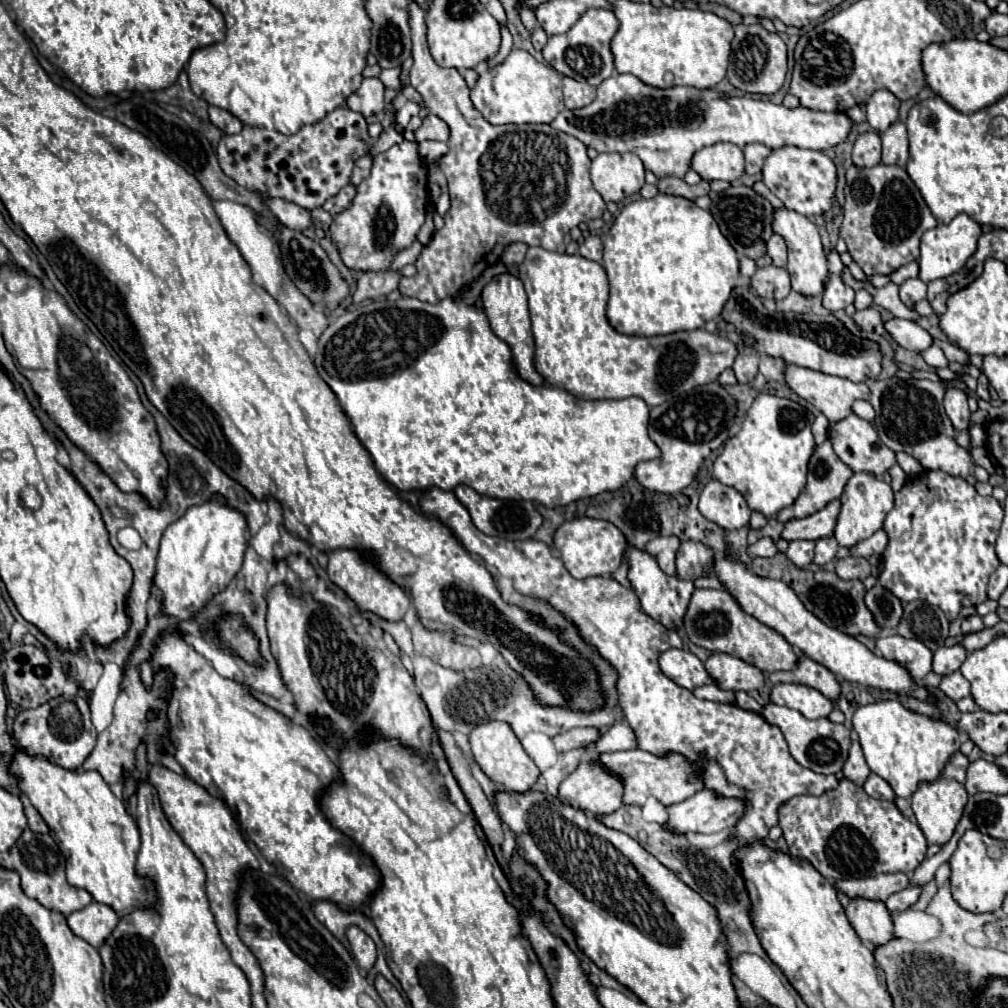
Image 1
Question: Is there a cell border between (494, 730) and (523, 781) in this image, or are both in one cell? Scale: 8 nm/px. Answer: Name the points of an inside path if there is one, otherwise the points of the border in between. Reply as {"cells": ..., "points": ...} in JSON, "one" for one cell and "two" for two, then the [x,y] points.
{"cells":"one","points":[[504,763],[505,777]]}

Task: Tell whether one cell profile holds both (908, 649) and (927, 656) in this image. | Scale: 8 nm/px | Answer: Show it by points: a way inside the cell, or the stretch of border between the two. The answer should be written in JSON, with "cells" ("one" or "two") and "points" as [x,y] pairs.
{"cells":"one","points":[[912,645]]}

